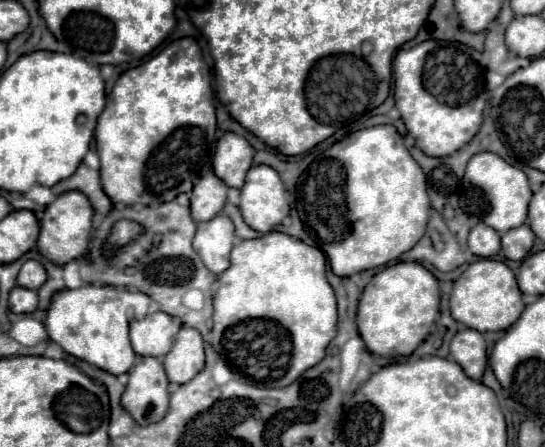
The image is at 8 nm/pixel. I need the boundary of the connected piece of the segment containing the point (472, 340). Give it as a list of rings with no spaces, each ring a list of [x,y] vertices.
[[[472,328],[460,330],[450,342],[450,356],[472,380],[480,380],[488,364],[484,336]]]

